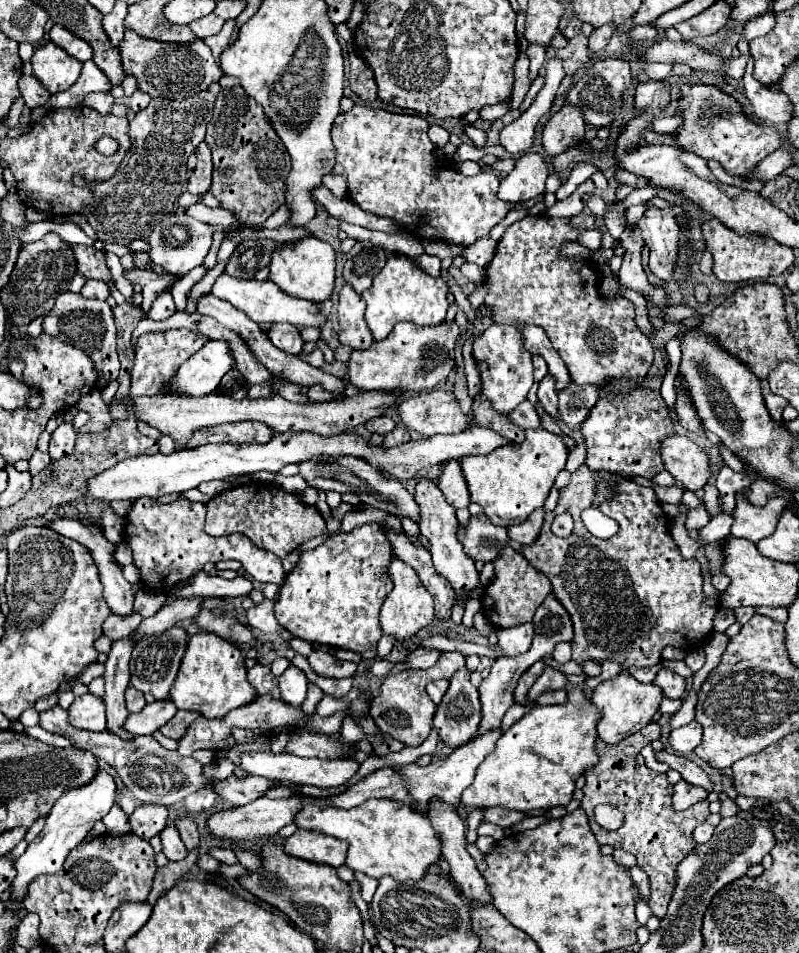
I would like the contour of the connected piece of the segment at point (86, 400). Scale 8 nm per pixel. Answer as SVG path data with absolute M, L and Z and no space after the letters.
M97 388L81 397L76 407L78 410L86 411L90 415L87 425L81 427L78 433L102 433L112 424L108 406L103 401L101 392Z

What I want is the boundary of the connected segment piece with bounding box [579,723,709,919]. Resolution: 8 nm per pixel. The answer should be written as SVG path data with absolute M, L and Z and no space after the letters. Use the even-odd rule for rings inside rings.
M649 723L635 735L629 735L621 743L609 745L597 739L597 753L599 753L599 763L585 773L585 787L583 793L585 797L581 799L581 809L589 817L591 831L595 839L601 845L613 845L613 847L623 847L625 851L633 853L639 861L639 867L645 869L651 881L651 899L649 907L657 919L663 919L667 913L667 905L671 901L671 891L675 889L675 871L679 863L683 861L685 855L695 849L693 841L693 829L699 823L703 823L709 817L709 801L701 801L693 807L689 807L683 813L677 813L671 807L671 795L673 795L673 785L669 783L667 775L655 773L647 769L645 765L637 765L637 755L645 745L651 745L655 739L661 737L661 725L659 723ZM595 803L609 803L625 813L625 823L617 831L607 831L597 825L593 807Z

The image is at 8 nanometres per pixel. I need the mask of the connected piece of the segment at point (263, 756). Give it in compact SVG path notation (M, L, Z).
M263 751L263 753L241 753L241 767L249 773L249 775L261 775L261 777L269 777L269 779L277 779L277 781L285 781L285 783L295 783L295 785L315 785L321 789L329 789L329 787L341 787L345 785L359 769L359 763L355 759L303 759L303 757L295 757L289 753L271 753L271 751Z

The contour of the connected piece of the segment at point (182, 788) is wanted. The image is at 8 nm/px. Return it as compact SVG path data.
M59 705L51 707L49 711L39 713L41 715L41 727L67 737L75 747L79 749L87 749L93 755L101 757L103 761L107 761L117 775L121 777L121 781L125 783L125 787L133 793L135 799L139 799L141 803L155 803L155 805L173 805L183 801L187 795L195 793L197 789L207 785L207 779L203 777L201 765L191 759L191 757L181 757L177 751L167 751L165 747L159 745L159 741L153 735L147 737L135 737L131 741L123 741L115 735L111 735L109 731L103 733L93 733L93 731L81 731L75 729L69 721L67 721L67 711L61 709Z

